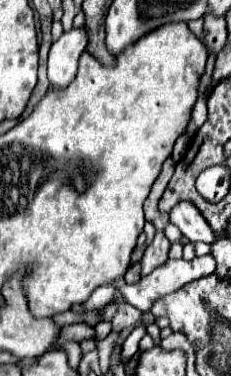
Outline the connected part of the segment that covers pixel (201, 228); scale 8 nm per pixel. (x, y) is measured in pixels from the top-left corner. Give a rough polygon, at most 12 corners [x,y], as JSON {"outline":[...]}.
{"outline":[[182,201],[170,221],[190,241],[212,243],[214,235],[202,213]]}

